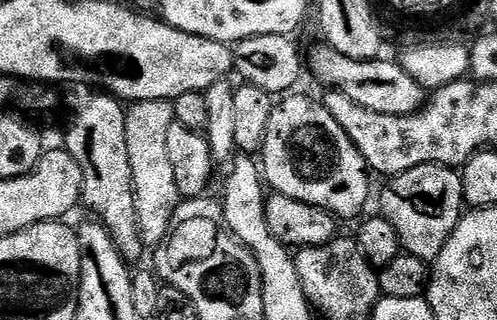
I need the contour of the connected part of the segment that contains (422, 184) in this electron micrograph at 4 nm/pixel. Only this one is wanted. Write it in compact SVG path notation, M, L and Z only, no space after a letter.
M418 165L401 175L387 180L388 188L380 195L380 207L384 218L398 229L400 246L405 252L431 264L442 253L442 245L454 233L466 204L462 193L460 171L442 165Z

